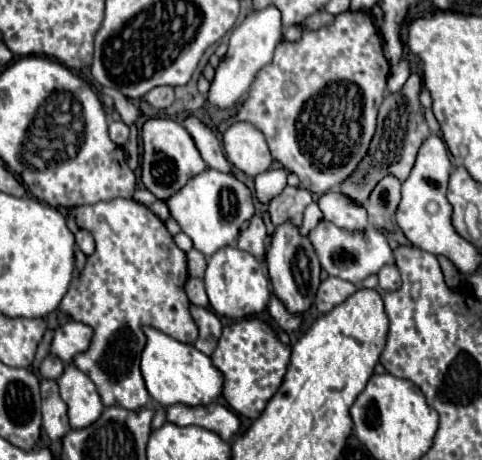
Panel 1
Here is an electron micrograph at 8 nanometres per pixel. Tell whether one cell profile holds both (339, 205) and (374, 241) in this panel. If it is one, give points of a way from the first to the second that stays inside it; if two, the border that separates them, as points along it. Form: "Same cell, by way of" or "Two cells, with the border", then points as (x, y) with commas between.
Two cells, with the border (323, 219), (352, 233), (364, 232), (369, 226)

